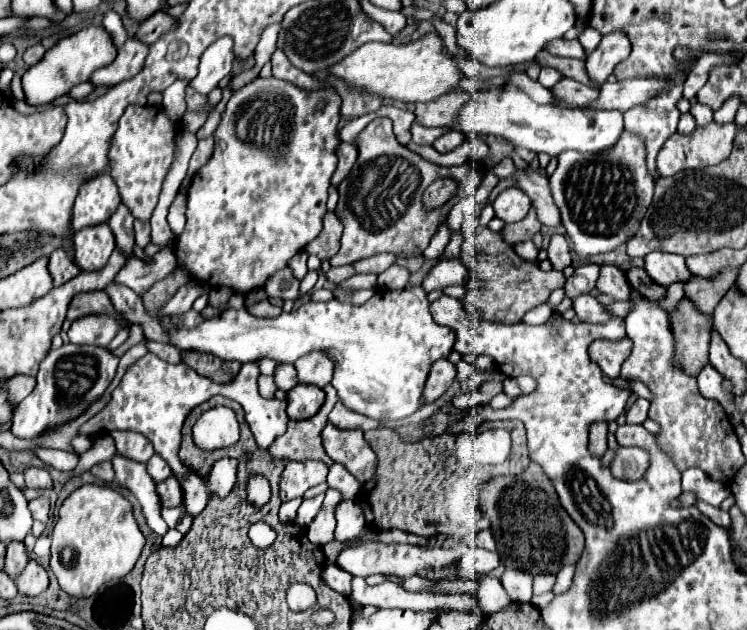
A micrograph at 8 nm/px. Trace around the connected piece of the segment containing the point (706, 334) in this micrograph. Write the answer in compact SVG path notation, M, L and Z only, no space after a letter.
M684 297L676 311L668 313L672 333L678 341L674 365L690 377L696 377L708 365L708 347L712 339L712 315L700 313L688 297Z

